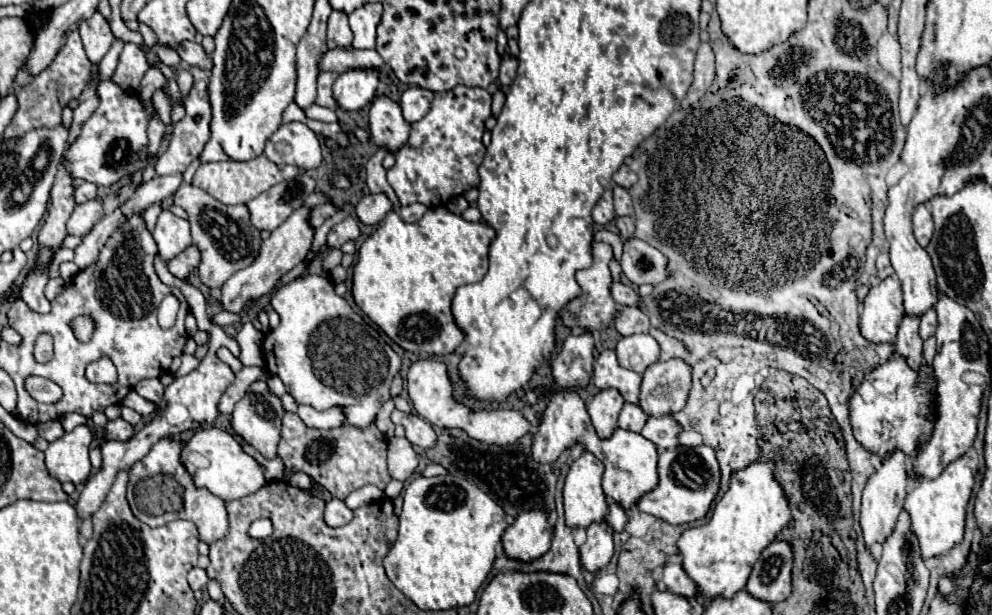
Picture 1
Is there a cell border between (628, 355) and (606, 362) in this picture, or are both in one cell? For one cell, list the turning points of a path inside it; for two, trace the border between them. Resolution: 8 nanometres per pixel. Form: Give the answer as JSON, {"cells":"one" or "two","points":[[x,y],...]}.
{"cells":"two","points":[[614,350],[621,367],[642,374]]}

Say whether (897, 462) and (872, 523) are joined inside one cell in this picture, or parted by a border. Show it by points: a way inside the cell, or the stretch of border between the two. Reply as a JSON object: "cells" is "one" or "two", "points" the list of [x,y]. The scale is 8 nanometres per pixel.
{"cells":"one","points":[[882,492]]}

